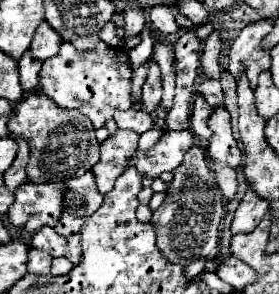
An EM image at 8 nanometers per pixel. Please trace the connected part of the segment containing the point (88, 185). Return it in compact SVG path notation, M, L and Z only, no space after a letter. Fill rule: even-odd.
M86 171L82 177L72 177L64 181L64 209L58 219L58 225L54 227L58 233L62 233L68 239L66 259L72 265L80 263L80 227L86 223L86 219L102 205L104 195L96 187L96 177L90 171Z

